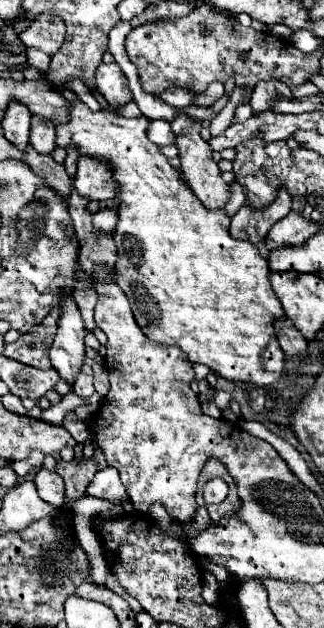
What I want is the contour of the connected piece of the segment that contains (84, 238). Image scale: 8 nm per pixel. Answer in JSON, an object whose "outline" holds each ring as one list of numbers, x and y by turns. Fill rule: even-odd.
{"outline":[[71,192,69,214,73,218,77,240,81,244,79,262,87,274,93,274,95,264,107,264,109,268,113,268,117,254,115,254,115,244,113,244,111,236,103,236,93,230,91,214,85,210,85,206,87,206,87,200,79,198,79,194]]}

